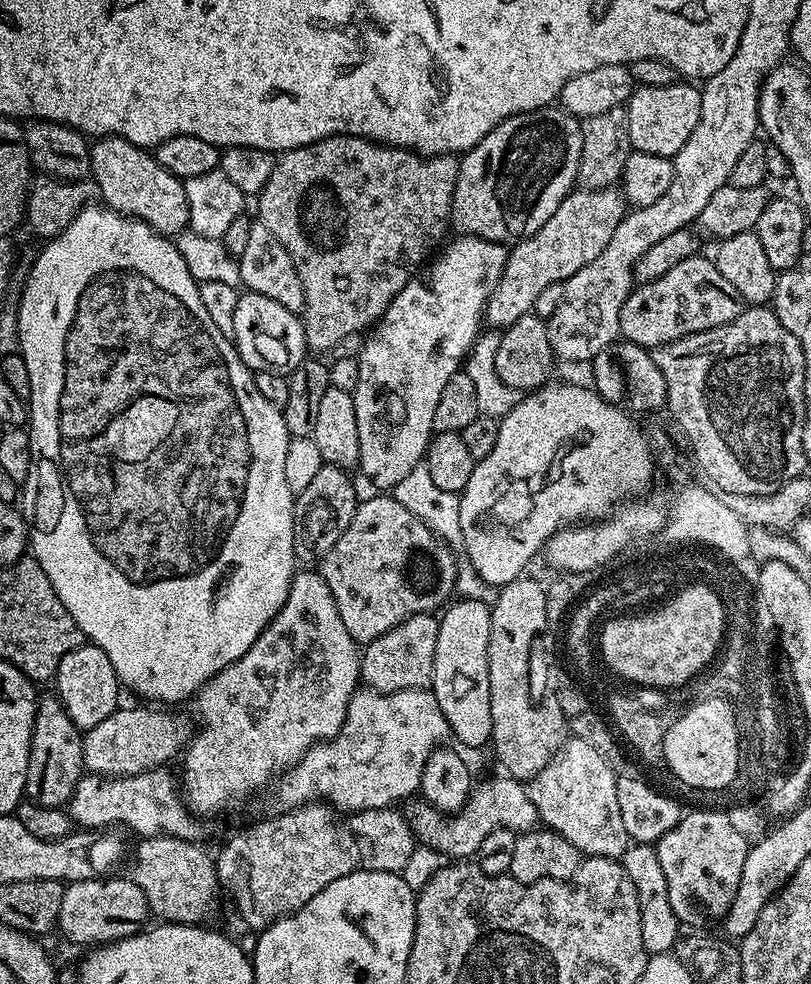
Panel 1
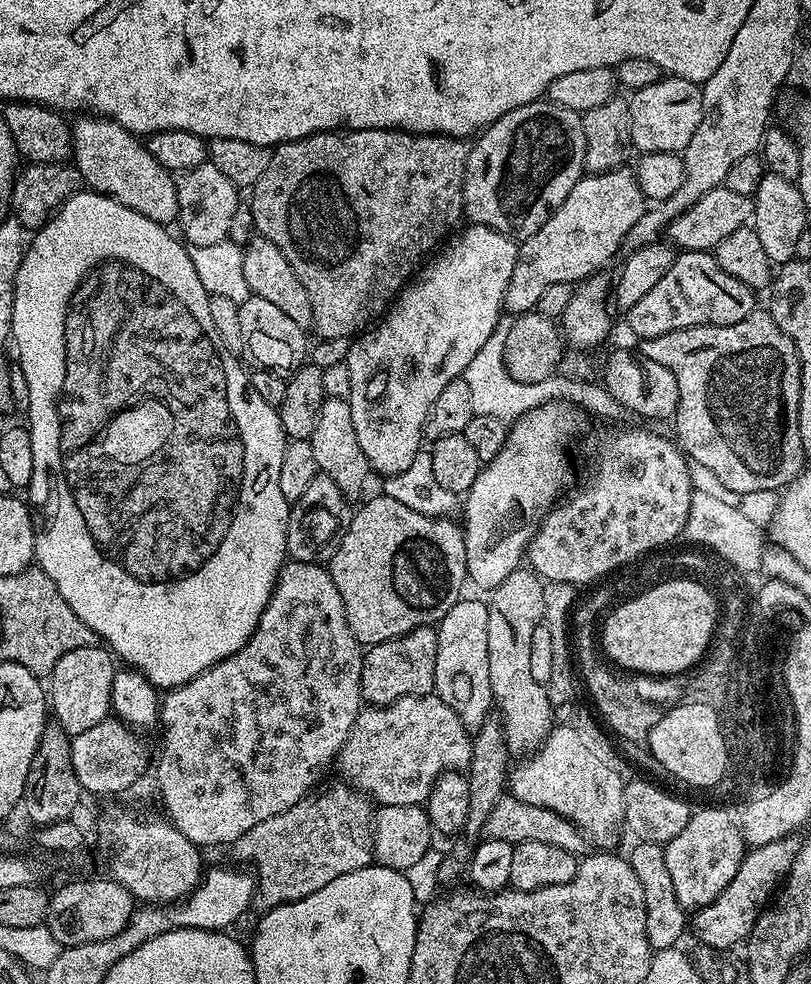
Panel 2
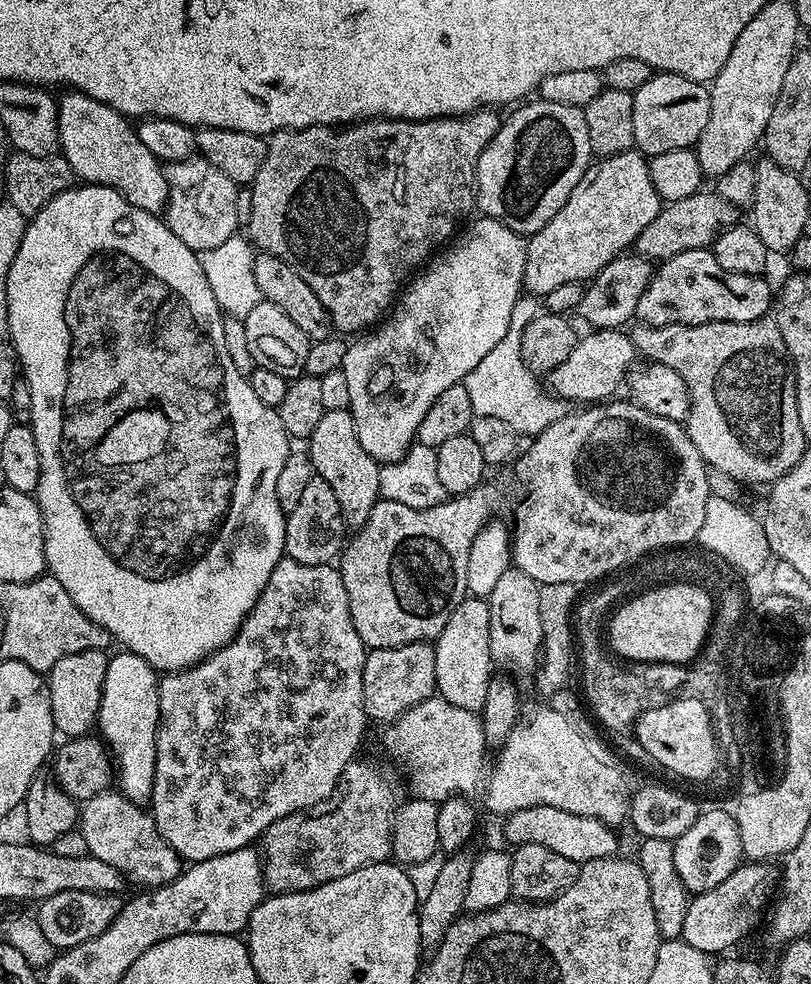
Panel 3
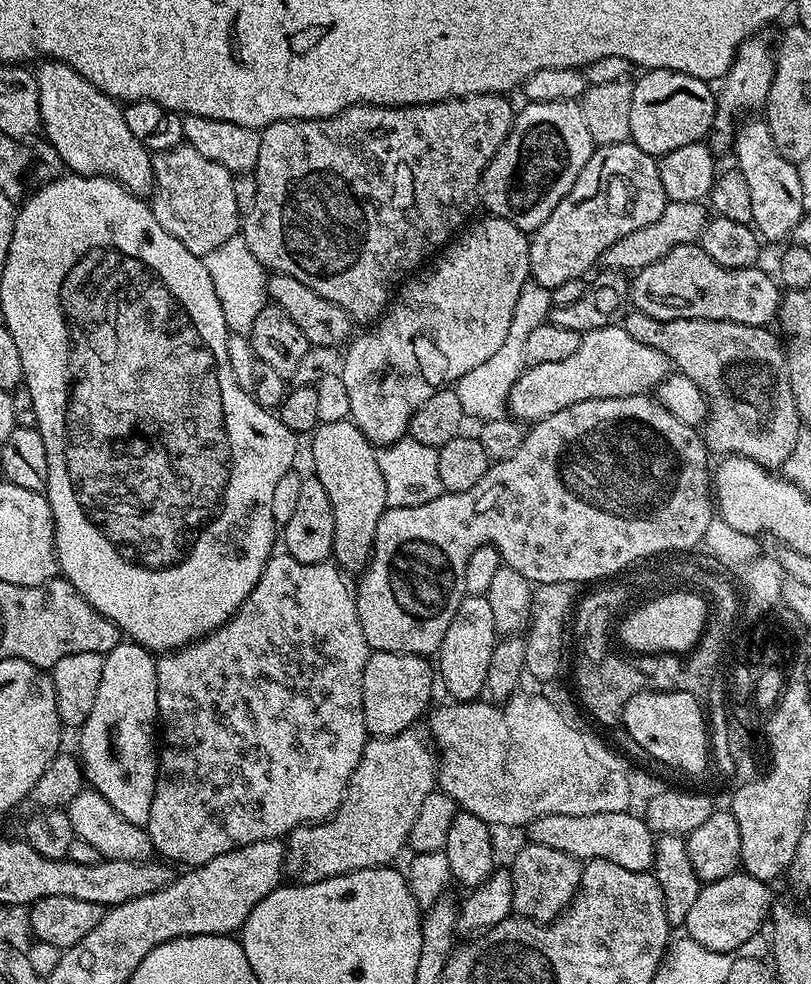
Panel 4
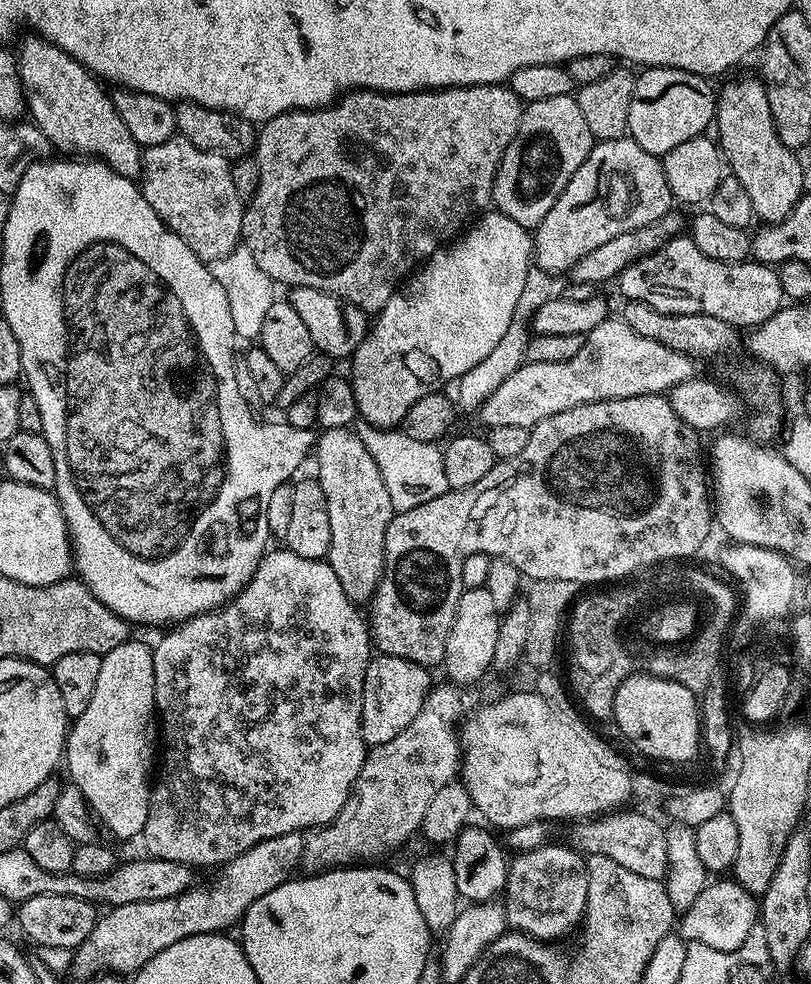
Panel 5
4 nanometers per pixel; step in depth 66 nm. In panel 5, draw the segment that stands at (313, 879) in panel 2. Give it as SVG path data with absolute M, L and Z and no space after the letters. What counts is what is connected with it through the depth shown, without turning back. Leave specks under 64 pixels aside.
M451 683L433 687L424 699L422 710L402 734L390 738L382 746L367 753L362 770L354 782L348 800L334 819L315 830L309 831L304 838L304 858L302 868L305 873L319 874L353 862L364 862L367 856L384 856L395 848L400 848L412 835L419 833L424 826L426 809L434 802L434 794L442 786L453 783L462 768L462 745L457 725L461 723L460 696Z

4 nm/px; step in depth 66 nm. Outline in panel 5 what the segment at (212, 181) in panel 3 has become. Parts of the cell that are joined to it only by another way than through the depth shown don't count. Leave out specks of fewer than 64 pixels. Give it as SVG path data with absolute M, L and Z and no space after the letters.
M177 134L158 146L143 149L142 191L162 222L198 258L213 262L226 258L241 243L245 201L234 190L232 164L217 152L207 152Z

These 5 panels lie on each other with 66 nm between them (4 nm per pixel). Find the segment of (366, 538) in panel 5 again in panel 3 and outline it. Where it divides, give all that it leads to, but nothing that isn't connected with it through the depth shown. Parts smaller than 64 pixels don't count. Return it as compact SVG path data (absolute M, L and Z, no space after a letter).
M348 408L324 411L314 434L306 442L306 451L312 457L315 475L321 476L334 490L338 506L342 506L342 518L349 529L361 528L370 518L377 500L381 499L379 490L379 472L381 465L370 458L365 441L356 433L356 420Z

